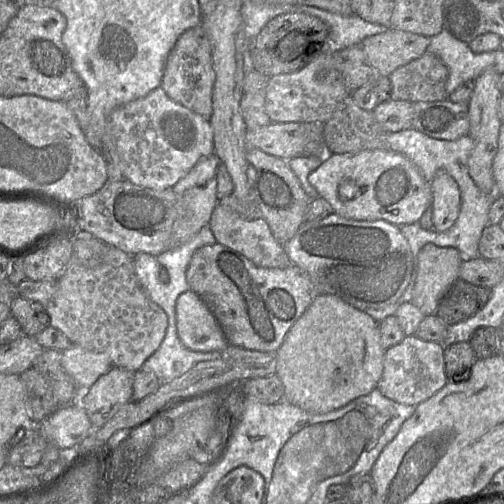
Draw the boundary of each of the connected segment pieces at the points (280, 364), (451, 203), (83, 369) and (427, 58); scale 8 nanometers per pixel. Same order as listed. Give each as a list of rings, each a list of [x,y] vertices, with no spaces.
[[[319,294],[313,300],[311,305],[306,309],[306,311],[302,314],[302,316],[291,327],[282,345],[277,351],[276,374],[281,379],[285,389],[284,400],[308,413],[321,414],[338,409],[346,405],[350,401],[360,396],[366,395],[370,393],[373,389],[377,388],[377,384],[383,373],[383,360],[385,350],[386,349],[384,349],[381,345],[379,323],[376,322],[371,316],[363,311],[354,308],[337,296],[329,294]]]
[[[438,170],[430,181],[432,192],[433,228],[444,232],[456,222],[461,195],[458,184],[445,170]]]
[[[78,345],[62,351],[61,363],[78,388],[90,388],[101,375],[113,367],[108,355]]]
[[[426,51],[420,58],[397,68],[388,78],[392,86],[392,100],[415,103],[448,99],[448,69],[431,52]]]

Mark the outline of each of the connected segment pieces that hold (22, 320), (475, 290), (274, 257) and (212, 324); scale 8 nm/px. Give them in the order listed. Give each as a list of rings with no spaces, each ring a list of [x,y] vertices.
[[[16,297],[10,302],[11,314],[19,322],[23,335],[36,337],[50,325],[50,318],[39,302]]]
[[[457,279],[438,304],[435,315],[447,325],[467,320],[488,302],[491,290]]]
[[[217,203],[208,226],[217,243],[235,250],[259,267],[287,268],[292,265],[285,247],[275,239],[264,219],[246,219],[234,210]]]
[[[191,290],[177,298],[176,323],[181,342],[190,350],[223,351],[230,345],[212,311]]]

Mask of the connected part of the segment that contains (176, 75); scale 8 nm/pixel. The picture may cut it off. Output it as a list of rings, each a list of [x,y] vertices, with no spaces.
[[[198,25],[188,29],[176,41],[167,57],[160,87],[170,99],[209,120],[214,82],[210,41],[204,29]]]

